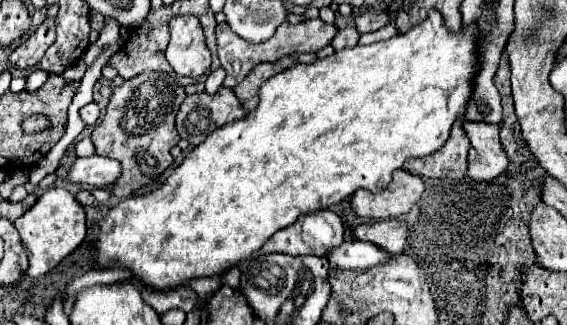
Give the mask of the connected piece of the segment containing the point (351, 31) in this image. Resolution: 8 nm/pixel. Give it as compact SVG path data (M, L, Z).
M341 28L339 34L335 36L335 40L331 42L331 46L335 50L343 50L343 48L353 48L359 42L359 32L355 28Z

